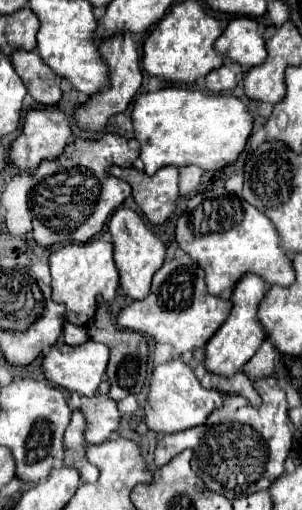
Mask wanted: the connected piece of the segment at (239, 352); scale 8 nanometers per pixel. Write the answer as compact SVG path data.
M246 274L234 288L230 302L232 302L232 312L226 318L226 322L218 328L218 332L210 338L210 342L206 344L206 360L204 366L208 372L212 374L224 374L224 376L232 376L236 372L242 370L242 366L254 356L254 352L260 348L260 344L264 342L264 330L260 326L260 322L256 320L256 312L258 312L258 304L266 294L266 282L254 274Z

